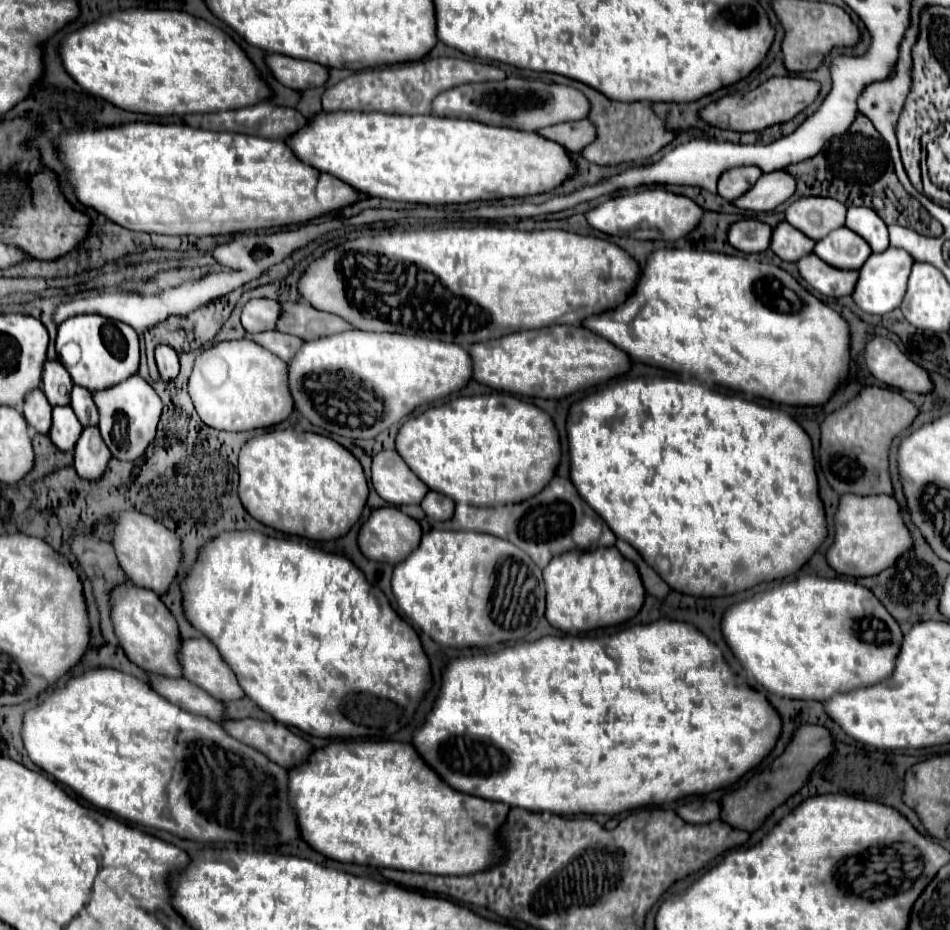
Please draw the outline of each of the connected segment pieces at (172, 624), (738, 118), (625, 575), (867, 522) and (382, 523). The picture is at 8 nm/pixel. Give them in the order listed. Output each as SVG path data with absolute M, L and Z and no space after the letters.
M127 579L109 593L109 609L119 645L135 665L139 665L143 671L181 677L181 669L177 665L177 647L181 643L177 633L177 621L157 593L137 587L131 579Z
M771 77L761 83L757 89L747 91L745 95L725 95L699 111L699 119L731 131L761 131L775 123L785 123L801 109L811 105L819 93L819 83L805 77Z
M597 547L591 551L573 549L569 553L561 553L561 557L555 557L543 569L543 581L547 621L555 629L571 635L623 623L639 613L645 599L637 567L627 561L617 547Z
M853 495L839 497L835 511L835 541L827 549L827 563L843 575L869 577L891 567L899 555L911 547L911 535L899 515L899 505L891 495Z
M379 507L379 509L373 509L369 519L361 525L357 535L357 545L367 559L397 565L419 545L421 535L423 535L421 525L415 519L401 513L397 507Z

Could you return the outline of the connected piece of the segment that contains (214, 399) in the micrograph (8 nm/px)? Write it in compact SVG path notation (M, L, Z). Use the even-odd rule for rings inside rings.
M237 339L215 343L195 357L187 391L205 425L223 431L249 431L275 425L293 411L285 381L287 367L281 359L249 339Z

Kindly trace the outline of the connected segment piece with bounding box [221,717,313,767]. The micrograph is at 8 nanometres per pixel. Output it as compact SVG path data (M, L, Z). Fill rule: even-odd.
M227 719L221 727L237 741L251 745L253 749L261 751L273 763L281 767L291 767L303 761L313 747L293 735L283 723L277 721L261 721L261 719Z

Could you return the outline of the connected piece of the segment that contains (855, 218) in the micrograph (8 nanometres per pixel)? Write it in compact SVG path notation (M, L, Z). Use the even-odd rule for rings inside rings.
M849 207L847 209L847 221L845 225L861 235L873 253L881 253L889 247L889 235L887 235L887 225L883 219L869 207Z

